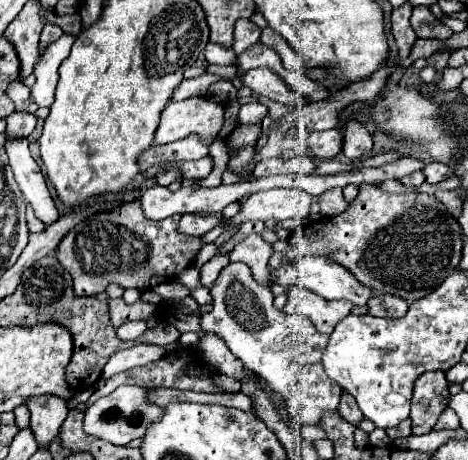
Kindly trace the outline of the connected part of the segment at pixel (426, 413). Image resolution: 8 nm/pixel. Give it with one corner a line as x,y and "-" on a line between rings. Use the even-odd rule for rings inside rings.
440,370
424,372
416,380
414,398
412,398
412,414
410,414
412,434
422,436
434,428
438,416
442,414
442,408
448,406
446,392
448,392
446,374

